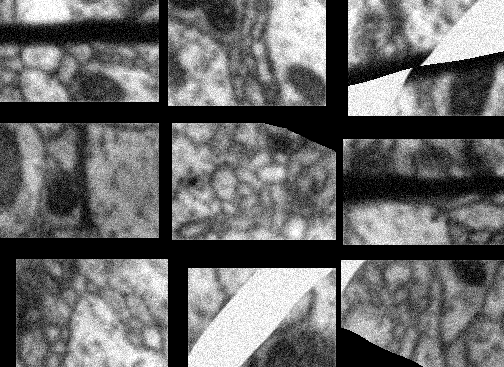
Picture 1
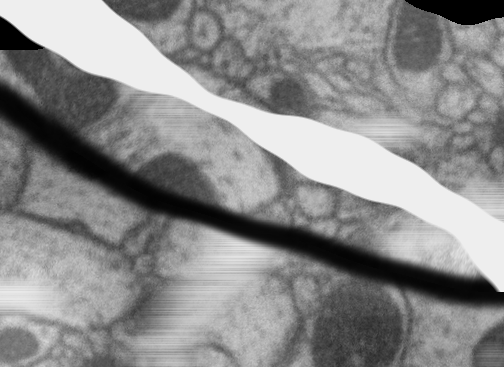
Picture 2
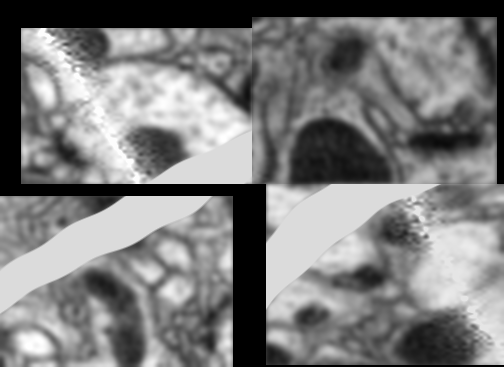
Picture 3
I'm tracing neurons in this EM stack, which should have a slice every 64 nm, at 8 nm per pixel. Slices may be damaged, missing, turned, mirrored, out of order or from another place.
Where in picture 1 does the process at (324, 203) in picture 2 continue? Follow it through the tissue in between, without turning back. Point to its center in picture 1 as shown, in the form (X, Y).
(46, 96)

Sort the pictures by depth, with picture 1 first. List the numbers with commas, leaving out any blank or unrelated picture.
1, 3, 2

